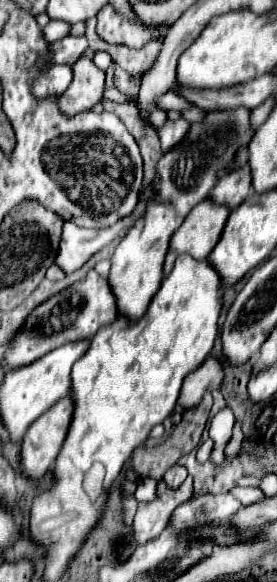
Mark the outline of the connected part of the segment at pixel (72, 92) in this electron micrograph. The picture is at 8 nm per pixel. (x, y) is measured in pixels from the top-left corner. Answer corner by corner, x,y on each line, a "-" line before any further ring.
78,58
72,66
72,82
68,90
58,98
58,110
64,116
74,116
90,110
100,102
104,92
106,74
92,62
92,58

